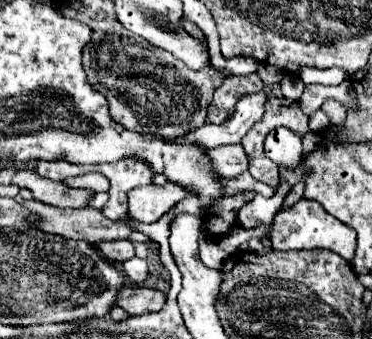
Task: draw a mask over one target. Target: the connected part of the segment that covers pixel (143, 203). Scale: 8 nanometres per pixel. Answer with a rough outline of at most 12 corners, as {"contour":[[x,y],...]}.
{"contour":[[171,185],[135,187],[129,215],[155,223],[187,195]]}

